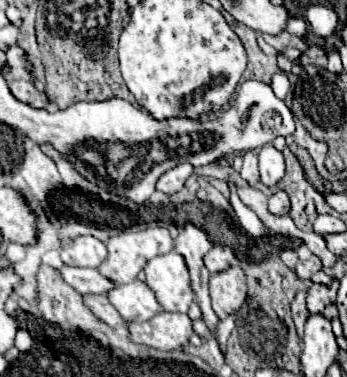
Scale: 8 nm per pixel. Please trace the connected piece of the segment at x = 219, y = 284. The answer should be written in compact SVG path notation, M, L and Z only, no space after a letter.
M232 266L210 276L212 308L220 320L234 314L244 304L248 292L246 280L242 268L238 266Z

